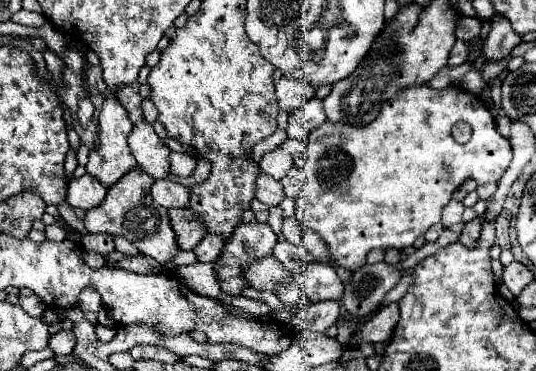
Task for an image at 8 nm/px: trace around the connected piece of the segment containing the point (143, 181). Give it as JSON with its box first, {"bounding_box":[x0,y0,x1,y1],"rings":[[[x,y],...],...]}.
{"bounding_box":[84,167,180,265],"rings":[[[134,167],[108,189],[106,199],[98,207],[86,211],[84,227],[90,233],[122,235],[130,243],[134,243],[142,255],[156,259],[160,265],[168,265],[180,253],[180,247],[176,243],[176,233],[172,231],[172,225],[168,219],[168,209],[158,205],[150,195],[152,183],[154,179],[146,171],[140,171],[140,167]]]}

